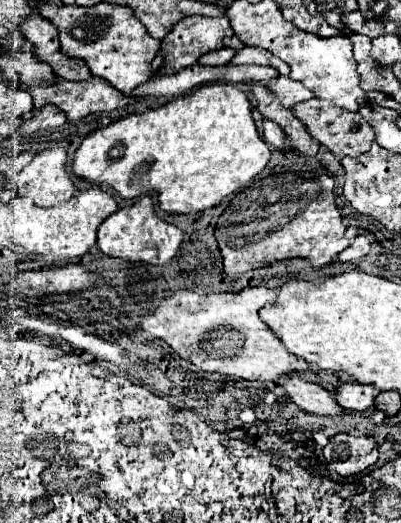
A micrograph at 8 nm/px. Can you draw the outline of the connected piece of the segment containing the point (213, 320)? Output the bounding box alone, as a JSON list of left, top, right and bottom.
[141,287,311,381]

